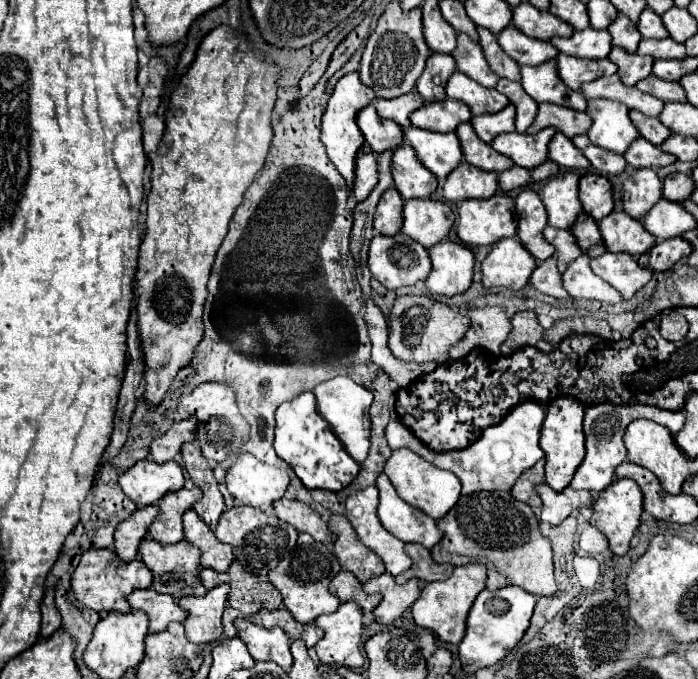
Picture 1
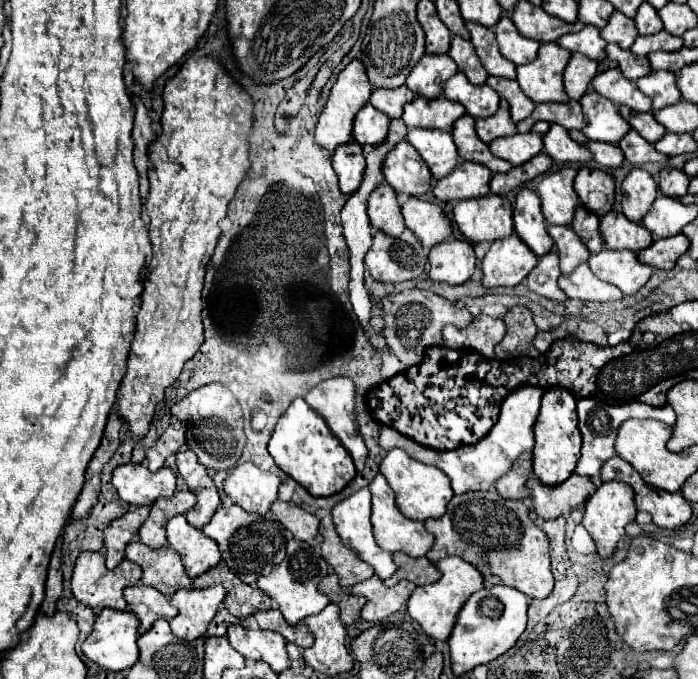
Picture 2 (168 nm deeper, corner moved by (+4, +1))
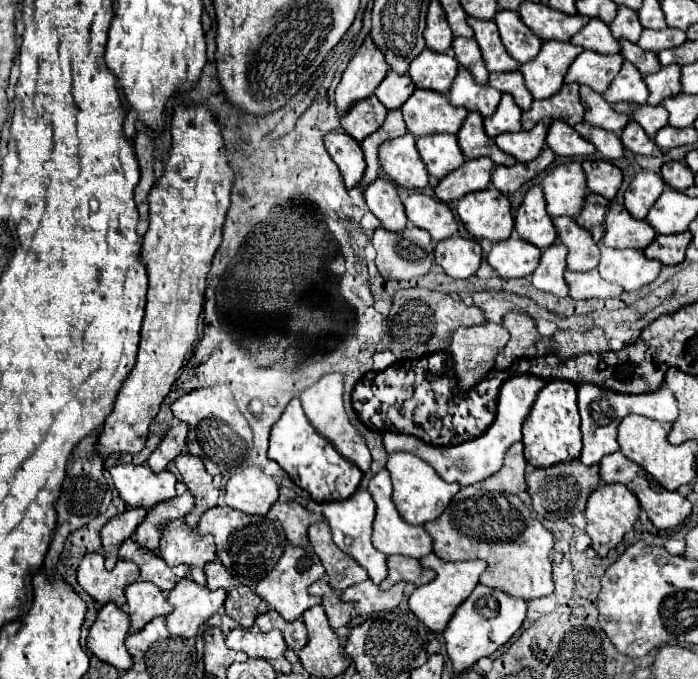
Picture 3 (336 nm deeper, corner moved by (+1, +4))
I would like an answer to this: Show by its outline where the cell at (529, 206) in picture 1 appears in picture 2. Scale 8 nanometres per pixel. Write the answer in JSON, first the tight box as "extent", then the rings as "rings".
{"extent":[514,189,552,257],"rings":[[[520,189],[514,203],[514,231],[516,235],[542,257],[552,249],[552,237],[546,233],[546,221],[542,217],[540,199],[530,189]]]}

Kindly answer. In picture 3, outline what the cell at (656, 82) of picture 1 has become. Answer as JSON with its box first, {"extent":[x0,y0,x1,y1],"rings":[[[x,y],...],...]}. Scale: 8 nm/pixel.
{"extent":[645,64,681,106],"rings":[[[669,64],[669,66],[663,66],[655,74],[647,74],[645,76],[645,84],[649,88],[649,100],[647,102],[657,106],[665,98],[677,96],[681,92],[679,76],[681,76],[681,66],[679,64]]]}

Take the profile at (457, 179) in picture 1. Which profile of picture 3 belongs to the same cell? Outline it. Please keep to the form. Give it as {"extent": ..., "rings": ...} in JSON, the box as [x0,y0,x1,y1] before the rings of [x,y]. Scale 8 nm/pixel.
{"extent":[435,158,493,202],"rings":[[[487,158],[467,160],[463,166],[439,180],[439,184],[435,186],[435,196],[441,202],[451,202],[463,198],[469,192],[485,190],[489,186],[493,166],[493,160]]]}

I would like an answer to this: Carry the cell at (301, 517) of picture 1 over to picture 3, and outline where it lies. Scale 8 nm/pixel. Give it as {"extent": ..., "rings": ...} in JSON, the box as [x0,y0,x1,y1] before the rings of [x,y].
{"extent":[271,502,321,548],"rings":[[[275,502],[271,510],[279,518],[279,522],[283,524],[287,540],[291,540],[295,546],[301,546],[301,548],[309,546],[307,528],[311,522],[319,522],[321,516],[305,510],[297,502]]]}

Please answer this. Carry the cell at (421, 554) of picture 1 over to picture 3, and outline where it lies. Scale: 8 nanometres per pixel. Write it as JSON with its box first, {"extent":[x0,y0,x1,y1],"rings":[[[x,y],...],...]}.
{"extent":[379,556,435,590],"rings":[[[389,556],[387,562],[389,562],[387,564],[389,566],[389,576],[383,580],[383,584],[379,584],[385,590],[391,588],[393,584],[401,582],[401,580],[407,580],[407,582],[413,582],[415,586],[421,586],[421,584],[427,584],[435,578],[435,572],[423,568],[421,562],[415,560],[415,558]]]}

